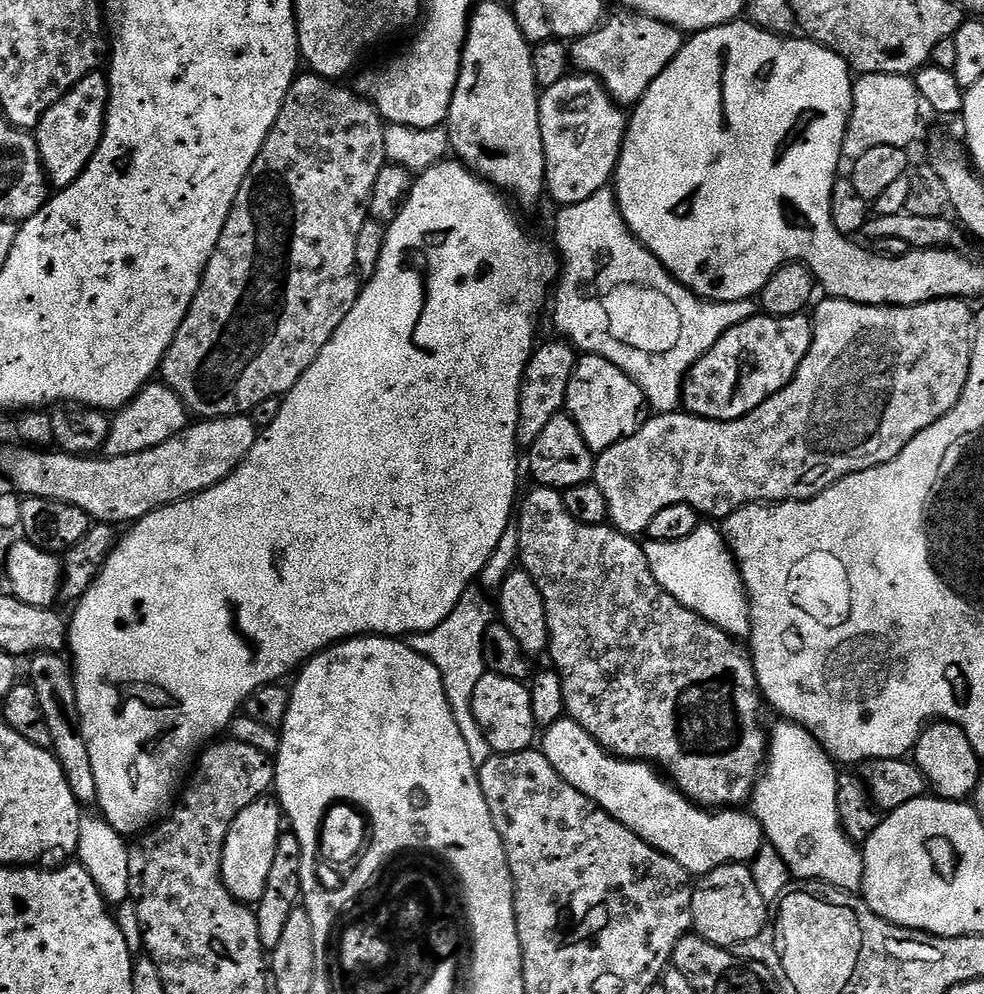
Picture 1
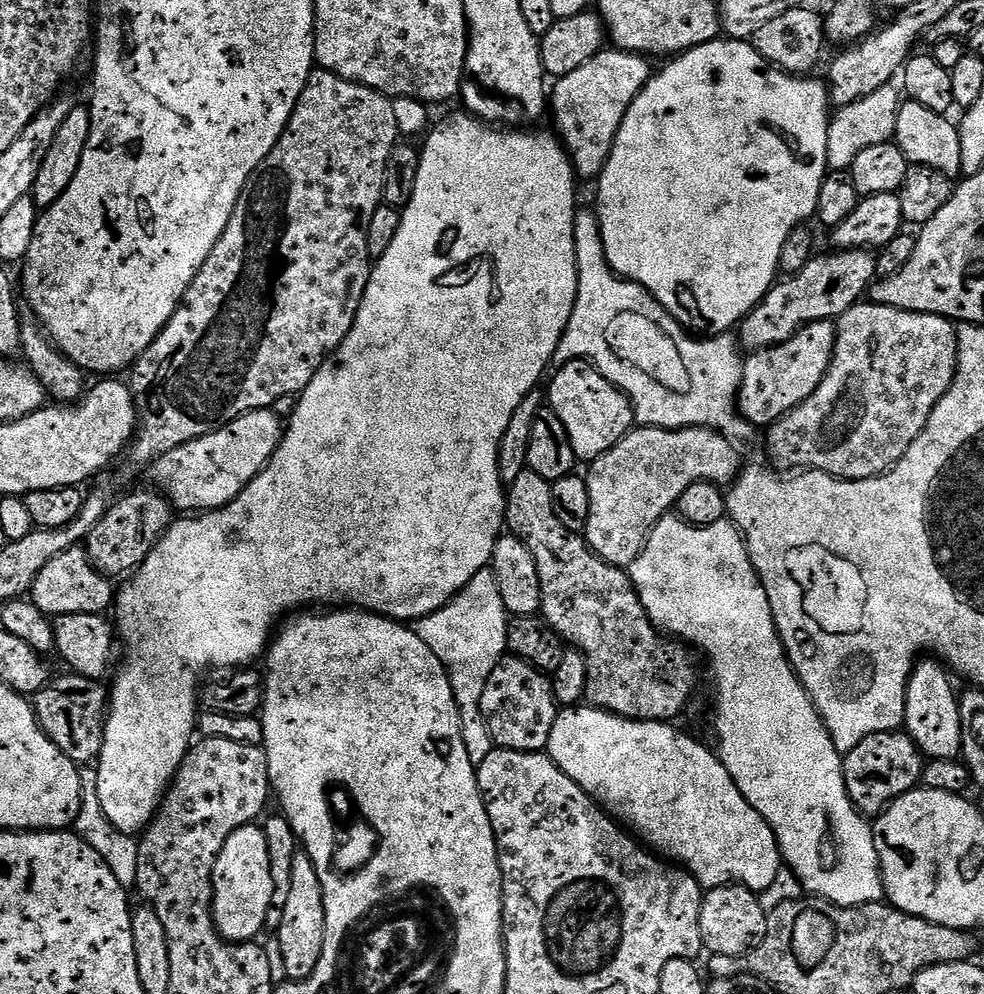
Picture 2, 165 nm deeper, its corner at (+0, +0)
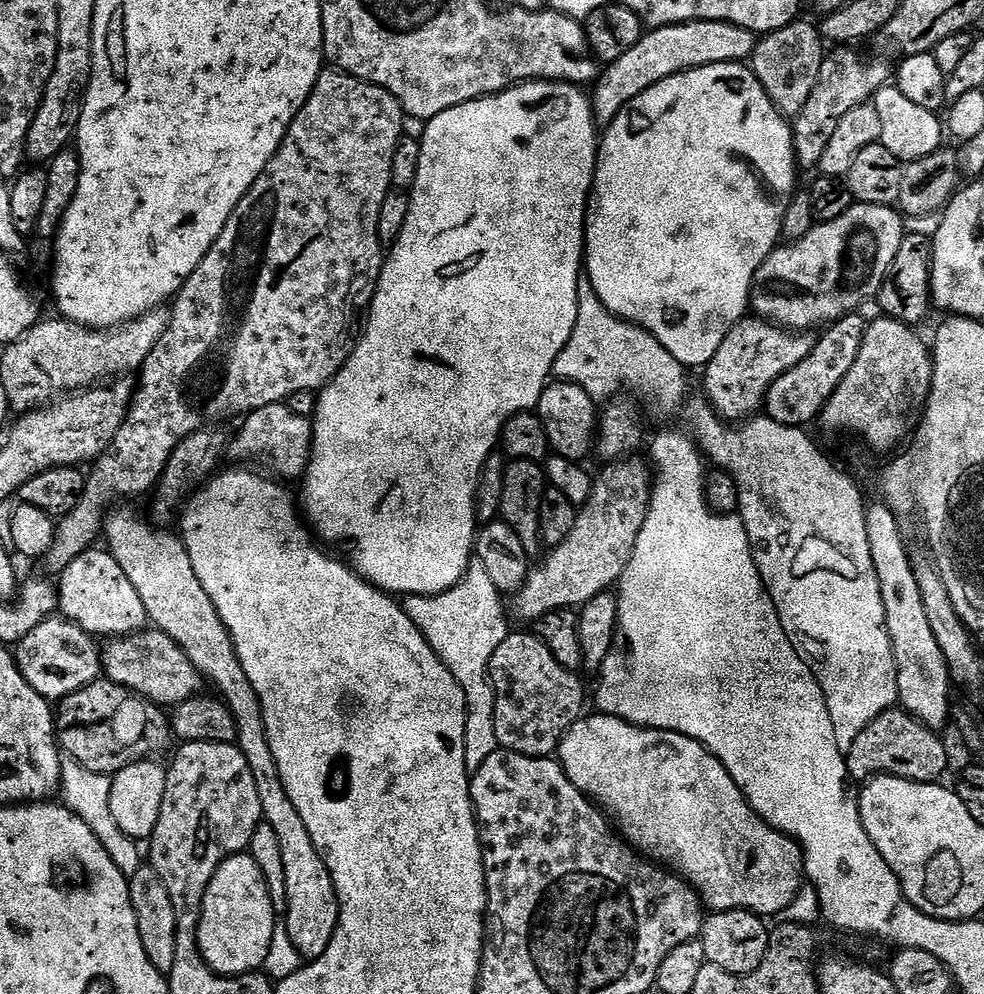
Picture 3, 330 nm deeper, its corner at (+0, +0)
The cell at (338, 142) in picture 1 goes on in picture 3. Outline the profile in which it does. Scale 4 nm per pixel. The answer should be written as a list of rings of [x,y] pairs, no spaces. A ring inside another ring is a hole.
[[[325,70],[320,73],[310,98],[294,118],[280,149],[274,154],[274,158],[266,166],[262,175],[252,183],[250,190],[242,198],[242,202],[238,202],[234,214],[230,214],[230,218],[226,222],[222,234],[218,234],[218,242],[214,242],[210,254],[206,254],[206,258],[202,258],[198,270],[194,270],[194,274],[190,274],[190,278],[185,280],[180,291],[176,293],[174,303],[170,308],[166,330],[162,334],[162,338],[158,338],[154,350],[150,350],[144,367],[139,369],[140,384],[138,380],[134,388],[132,404],[128,408],[128,413],[118,434],[114,434],[114,442],[110,442],[108,449],[100,455],[99,460],[95,461],[94,467],[91,469],[93,472],[87,473],[84,493],[79,506],[67,512],[56,524],[56,541],[42,557],[42,563],[53,574],[64,572],[66,566],[70,566],[70,562],[74,562],[74,558],[78,558],[78,554],[88,551],[101,539],[106,523],[106,513],[113,505],[117,502],[127,501],[124,500],[127,496],[144,496],[148,491],[151,493],[159,485],[160,476],[163,474],[168,460],[174,454],[178,442],[182,442],[182,438],[194,434],[199,428],[215,425],[227,412],[240,418],[262,406],[283,404],[290,394],[294,394],[298,390],[319,393],[320,389],[326,387],[338,374],[338,370],[342,370],[342,366],[350,358],[362,332],[362,316],[361,313],[360,316],[356,313],[356,303],[361,300],[364,306],[371,305],[372,295],[376,292],[376,284],[380,280],[380,272],[384,269],[386,248],[378,238],[378,210],[382,210],[382,202],[386,202],[386,194],[393,191],[394,146],[398,146],[400,137],[405,135],[404,120],[406,121],[404,109],[400,107],[395,96],[391,96],[385,88],[368,84],[365,80],[359,80],[349,76],[347,72],[339,70]]]

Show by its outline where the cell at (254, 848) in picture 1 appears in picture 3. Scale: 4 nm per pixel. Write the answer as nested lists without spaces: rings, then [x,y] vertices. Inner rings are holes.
[[[251,854],[228,856],[218,866],[214,878],[210,878],[210,886],[200,906],[200,925],[196,931],[196,941],[200,947],[202,958],[219,976],[241,976],[247,972],[259,972],[266,962],[266,954],[274,933],[278,913],[270,902],[270,890],[266,886],[266,878],[262,870],[258,870],[258,862],[254,862]]]

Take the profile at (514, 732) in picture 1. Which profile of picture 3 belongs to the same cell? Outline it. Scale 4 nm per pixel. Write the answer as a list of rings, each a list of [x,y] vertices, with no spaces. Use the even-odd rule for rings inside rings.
[[[509,631],[502,646],[494,650],[494,658],[490,658],[488,679],[496,695],[494,734],[498,734],[500,748],[505,752],[551,757],[559,749],[564,735],[572,729],[577,720],[581,719],[585,711],[584,684],[579,680],[581,677],[577,673],[562,666],[562,662],[558,662],[558,658],[550,654],[550,646],[546,646],[546,642],[542,642],[539,636],[531,631],[528,632]]]

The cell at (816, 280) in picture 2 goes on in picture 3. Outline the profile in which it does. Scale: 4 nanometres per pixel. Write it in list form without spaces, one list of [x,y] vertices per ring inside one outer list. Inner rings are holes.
[[[752,314],[722,338],[718,354],[703,369],[704,392],[713,412],[725,422],[743,422],[759,413],[770,386],[812,353],[817,337],[808,330],[789,330]]]

